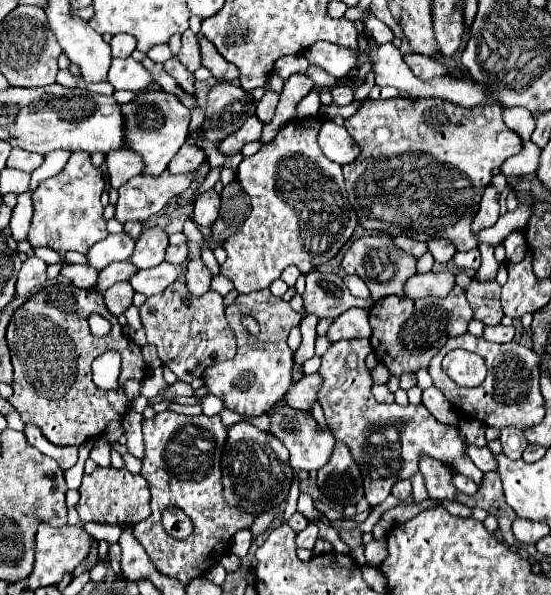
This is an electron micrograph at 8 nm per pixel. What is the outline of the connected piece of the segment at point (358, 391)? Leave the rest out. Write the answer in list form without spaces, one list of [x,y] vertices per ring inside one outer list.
[[[369,340],[333,342],[323,354],[323,364],[319,368],[319,374],[325,380],[319,392],[319,404],[325,410],[325,418],[335,440],[343,440],[351,448],[353,458],[357,458],[369,504],[379,506],[391,494],[397,480],[411,478],[419,470],[421,454],[433,456],[441,462],[451,462],[457,472],[477,480],[477,486],[481,486],[483,472],[465,456],[465,440],[457,426],[441,424],[423,404],[399,406],[375,402],[371,394],[371,374],[365,366],[365,356],[369,352]]]

